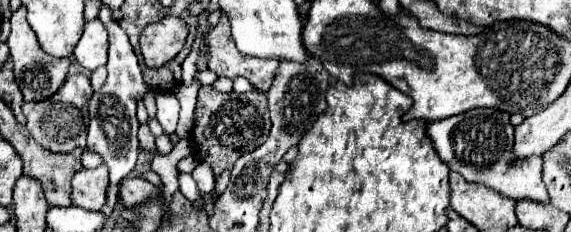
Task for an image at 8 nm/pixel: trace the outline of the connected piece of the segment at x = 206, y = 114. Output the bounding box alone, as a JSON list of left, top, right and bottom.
[192,86,270,176]

